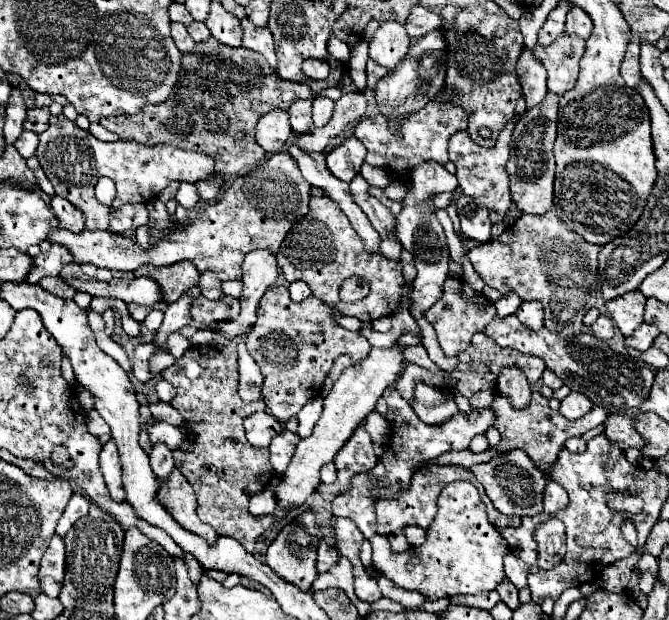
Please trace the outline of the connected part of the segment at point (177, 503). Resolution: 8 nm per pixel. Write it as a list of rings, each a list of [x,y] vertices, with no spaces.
[[[174,470],[168,476],[166,484],[160,486],[158,498],[162,498],[166,510],[186,530],[202,536],[204,540],[210,540],[210,544],[214,542],[214,538],[218,538],[218,534],[196,516],[196,494],[180,470]]]

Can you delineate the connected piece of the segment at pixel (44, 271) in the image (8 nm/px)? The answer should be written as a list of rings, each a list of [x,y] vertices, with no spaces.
[[[52,244],[52,248],[48,252],[38,254],[34,258],[34,266],[32,266],[30,276],[26,278],[26,282],[36,284],[44,276],[58,276],[62,266],[68,264],[68,262],[74,262],[74,258],[68,252],[68,248],[64,248],[62,244]]]

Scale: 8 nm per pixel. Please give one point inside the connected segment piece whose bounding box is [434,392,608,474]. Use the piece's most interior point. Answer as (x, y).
(538, 430)

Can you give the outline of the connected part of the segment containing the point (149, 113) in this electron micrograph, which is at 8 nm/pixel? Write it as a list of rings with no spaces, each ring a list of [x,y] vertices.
[[[214,38],[198,42],[194,52],[182,54],[182,68],[174,90],[162,104],[146,104],[136,114],[101,118],[100,124],[118,134],[120,140],[136,140],[146,146],[174,144],[184,150],[202,152],[214,158],[218,174],[244,176],[264,158],[254,140],[256,122],[270,110],[288,110],[292,102],[310,98],[306,84],[280,80],[270,72],[266,58],[242,46],[230,48]]]

